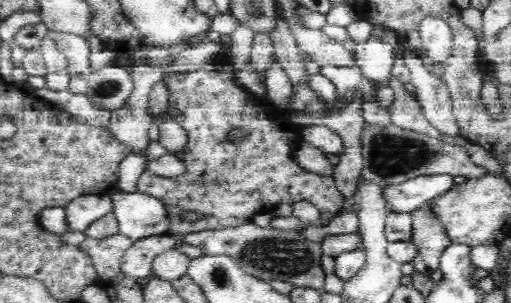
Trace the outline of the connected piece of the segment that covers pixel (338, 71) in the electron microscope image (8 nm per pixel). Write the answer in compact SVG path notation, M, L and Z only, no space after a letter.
M323 65L319 68L319 72L329 78L335 85L335 99L343 99L345 106L347 106L361 84L363 76L360 68L357 65Z

